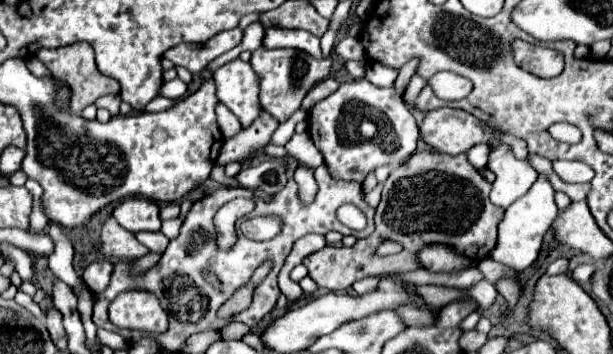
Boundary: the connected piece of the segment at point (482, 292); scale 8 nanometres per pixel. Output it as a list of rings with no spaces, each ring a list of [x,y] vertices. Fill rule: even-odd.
[[[483,280],[483,284],[479,282],[479,286],[473,286],[473,288],[463,290],[463,292],[469,294],[469,296],[473,296],[473,298],[479,302],[479,308],[481,308],[481,310],[489,308],[489,306],[495,302],[495,298],[497,298],[495,288],[493,288],[487,280]]]

